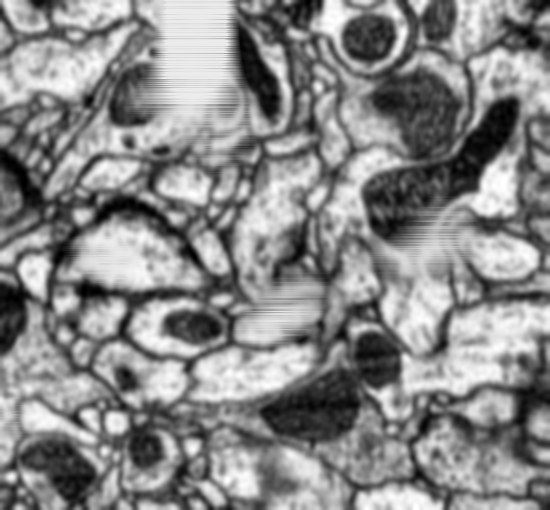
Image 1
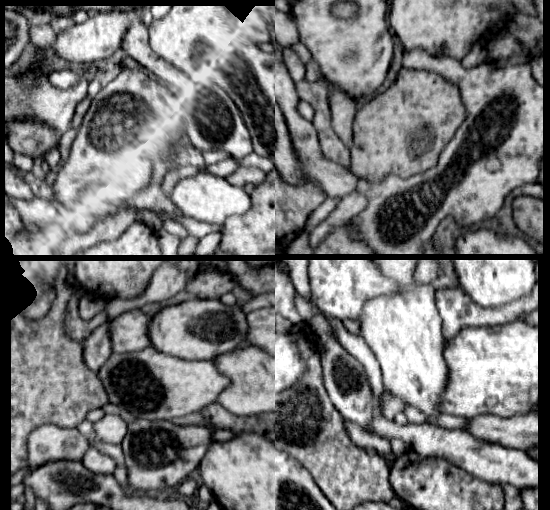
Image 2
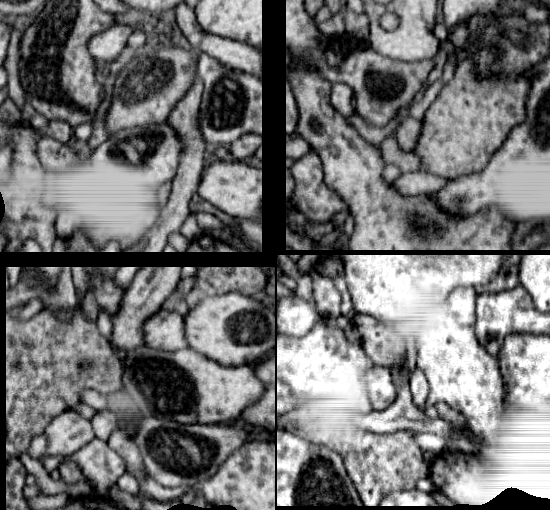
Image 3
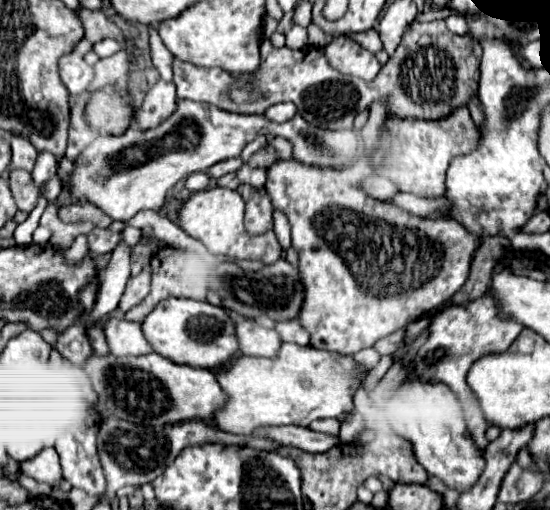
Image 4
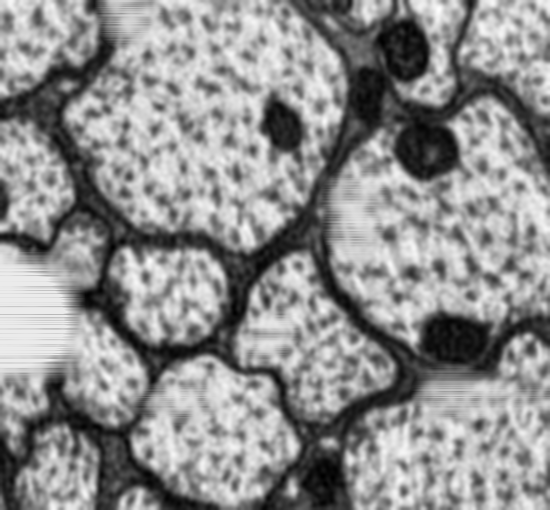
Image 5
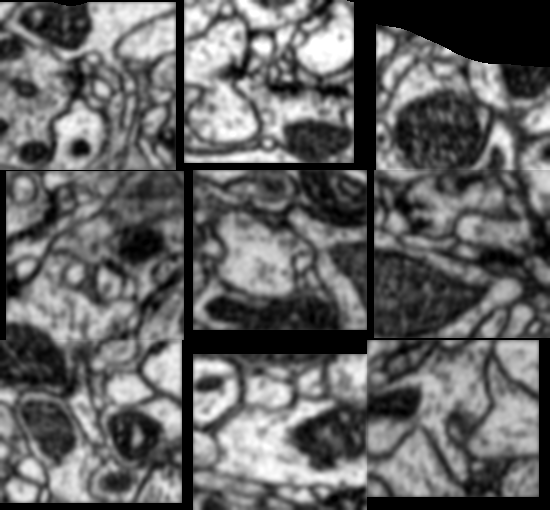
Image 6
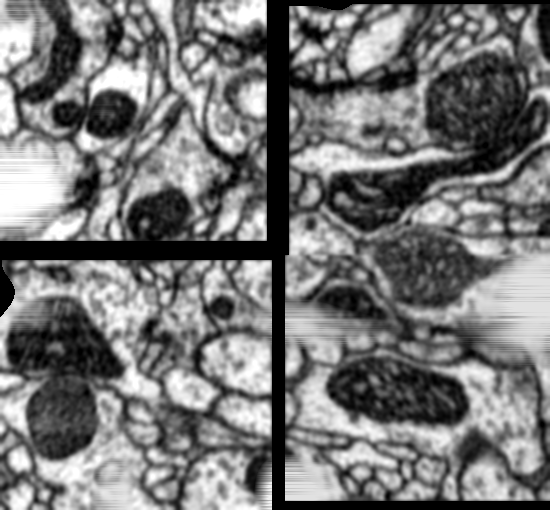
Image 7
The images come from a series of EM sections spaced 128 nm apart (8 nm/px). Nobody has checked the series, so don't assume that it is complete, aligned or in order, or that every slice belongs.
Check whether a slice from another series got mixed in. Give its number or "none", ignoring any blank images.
5

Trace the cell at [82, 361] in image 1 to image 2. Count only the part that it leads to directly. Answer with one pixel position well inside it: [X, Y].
[98, 348]

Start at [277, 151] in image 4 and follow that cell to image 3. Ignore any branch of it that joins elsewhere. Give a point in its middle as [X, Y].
[374, 136]

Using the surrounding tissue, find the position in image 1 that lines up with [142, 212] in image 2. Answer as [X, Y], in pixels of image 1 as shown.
[145, 204]

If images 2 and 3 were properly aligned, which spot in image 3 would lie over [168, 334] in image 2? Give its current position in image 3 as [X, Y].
[183, 331]

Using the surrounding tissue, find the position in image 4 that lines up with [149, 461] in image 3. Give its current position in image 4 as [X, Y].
[101, 464]

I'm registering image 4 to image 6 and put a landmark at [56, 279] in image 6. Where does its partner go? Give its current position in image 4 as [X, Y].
[76, 238]

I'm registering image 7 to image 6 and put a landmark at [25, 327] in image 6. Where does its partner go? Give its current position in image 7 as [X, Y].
[74, 300]

